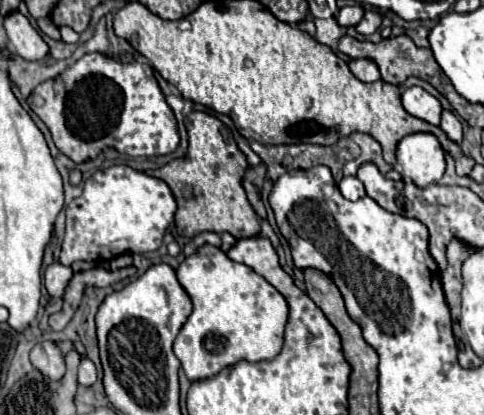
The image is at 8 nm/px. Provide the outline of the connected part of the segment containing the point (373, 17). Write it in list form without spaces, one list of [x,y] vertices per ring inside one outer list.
[[[366,10],[364,18],[362,18],[360,24],[356,26],[356,30],[358,30],[360,34],[368,36],[368,34],[374,34],[374,32],[380,28],[380,24],[382,24],[382,14],[380,14],[380,12],[374,12],[374,10]]]

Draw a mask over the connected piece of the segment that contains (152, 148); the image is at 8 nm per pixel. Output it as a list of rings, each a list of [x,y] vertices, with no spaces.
[[[98,52],[86,54],[58,78],[46,80],[40,86],[36,86],[26,102],[32,108],[32,112],[36,112],[36,116],[52,132],[52,140],[56,148],[62,154],[70,156],[74,162],[96,158],[108,146],[118,148],[118,152],[124,152],[130,156],[160,156],[160,154],[170,154],[172,150],[176,150],[180,142],[178,130],[176,130],[176,118],[154,80],[152,68],[140,62],[120,64]]]

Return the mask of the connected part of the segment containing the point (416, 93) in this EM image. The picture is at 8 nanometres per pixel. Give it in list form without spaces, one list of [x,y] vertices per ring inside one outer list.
[[[412,86],[402,92],[402,106],[408,114],[420,120],[426,120],[434,126],[440,124],[440,112],[442,112],[440,102],[420,86]]]

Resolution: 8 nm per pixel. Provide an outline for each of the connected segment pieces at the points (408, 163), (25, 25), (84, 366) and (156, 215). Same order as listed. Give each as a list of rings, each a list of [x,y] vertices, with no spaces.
[[[428,132],[404,136],[398,144],[396,160],[402,166],[402,174],[420,188],[438,182],[446,168],[444,150],[438,138]]]
[[[12,12],[4,18],[4,28],[10,40],[10,46],[18,56],[24,60],[42,60],[50,54],[48,44],[42,40],[42,36],[30,26],[28,18],[20,12]]]
[[[82,358],[78,368],[78,384],[80,386],[94,386],[96,384],[96,366],[90,358]]]
[[[126,164],[110,166],[106,170],[94,172],[92,178],[84,182],[84,192],[80,198],[74,198],[66,208],[66,234],[62,240],[60,262],[64,266],[72,266],[76,260],[112,260],[120,254],[146,254],[158,250],[164,238],[168,224],[172,222],[176,212],[176,200],[166,182],[160,178],[152,178],[140,170],[134,170]]]

